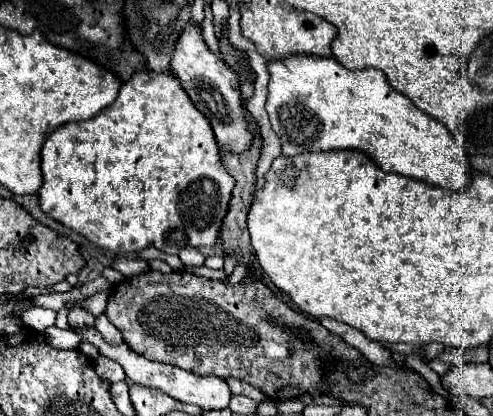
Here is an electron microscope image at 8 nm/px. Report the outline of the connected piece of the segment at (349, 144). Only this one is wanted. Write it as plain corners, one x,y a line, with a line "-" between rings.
289,56
289,58
283,58
283,60
277,60
277,62
269,62
267,64
267,70
271,74
271,80
269,80
269,96
267,96
267,114
269,114
269,120
271,120
271,126
275,130
275,134
279,136
281,140
281,150
285,156
297,156
297,154
303,154
303,152
319,152
319,150
357,150
357,152
363,152
367,156
373,158
373,162
381,168
381,170
389,170
389,172
395,172
395,174
405,174
409,178
417,178
417,180
423,180
431,186
439,186
439,188
447,188
447,190
465,190
473,178
473,168
471,168
471,162
467,158
467,154
461,150
461,146
457,146
453,142
453,138
449,136
447,128
437,122
435,118
431,118
429,114
421,112
415,104
409,102
407,96
401,96
397,92
393,92
393,88
387,84
385,80
385,74
381,70
375,70
375,68
365,68
365,70
345,70
335,58
313,58
313,56

